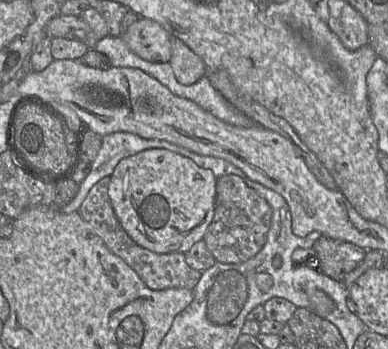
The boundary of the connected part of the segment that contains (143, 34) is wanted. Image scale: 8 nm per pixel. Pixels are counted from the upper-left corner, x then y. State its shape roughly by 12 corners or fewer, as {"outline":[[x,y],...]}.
{"outline":[[139,18],[121,36],[146,61],[171,59],[172,36]]}

